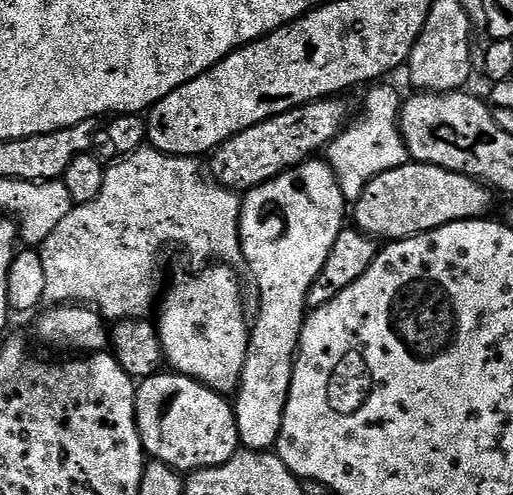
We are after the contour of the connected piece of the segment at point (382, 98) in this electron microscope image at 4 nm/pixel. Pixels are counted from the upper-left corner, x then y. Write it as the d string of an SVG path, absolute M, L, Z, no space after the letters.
M376 83L367 90L368 102L364 105L360 121L353 120L343 133L332 140L326 150L327 160L336 170L344 200L348 203L355 203L366 191L366 187L374 179L378 179L378 175L394 171L394 167L407 165L410 160L408 144L400 128L402 96L394 86L384 84L388 83Z

